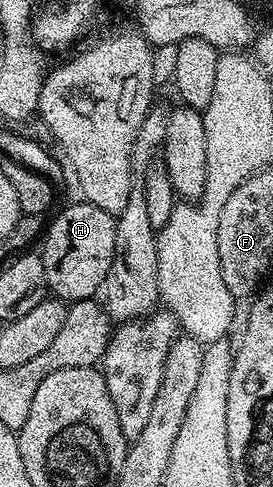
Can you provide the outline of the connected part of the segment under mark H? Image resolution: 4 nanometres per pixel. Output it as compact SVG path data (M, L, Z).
M79 204L66 206L49 225L47 222L42 237L44 249L39 250L42 267L46 267L48 292L65 303L95 298L103 290L110 263L114 263L116 217L102 207Z

